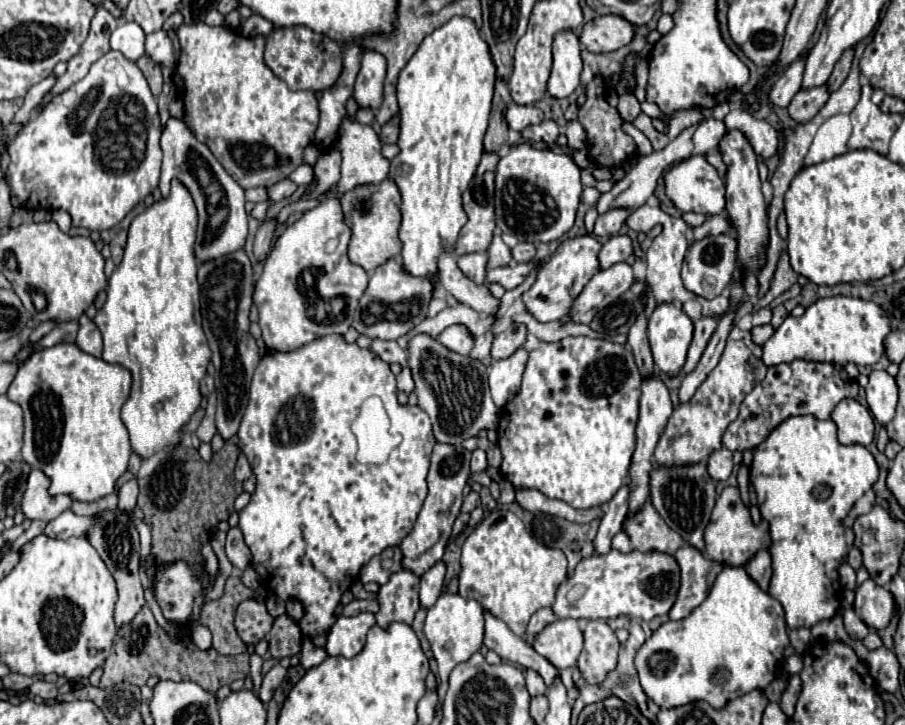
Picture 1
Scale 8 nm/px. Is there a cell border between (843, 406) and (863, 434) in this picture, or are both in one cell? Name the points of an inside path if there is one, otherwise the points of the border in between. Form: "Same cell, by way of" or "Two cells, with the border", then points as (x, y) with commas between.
Same cell, by way of (851, 414), (863, 429)

